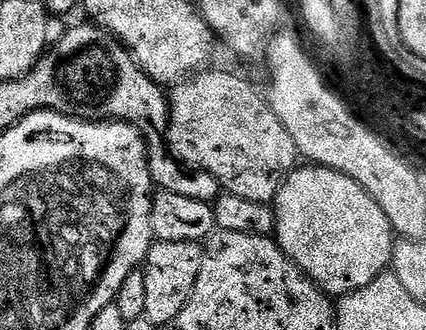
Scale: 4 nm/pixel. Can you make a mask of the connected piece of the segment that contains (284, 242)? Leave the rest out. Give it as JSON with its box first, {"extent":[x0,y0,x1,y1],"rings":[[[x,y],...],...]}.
{"extent":[274,166,394,297],"rings":[[[300,166],[289,172],[278,190],[274,201],[274,239],[280,249],[329,297],[347,296],[348,293],[374,282],[374,278],[381,276],[391,265],[394,233],[386,214],[382,214],[382,206],[378,206],[378,202],[374,202],[374,198],[370,198],[370,194],[366,194],[366,190],[362,190],[362,186],[354,182],[354,178],[329,168],[304,167],[308,168]]]}

